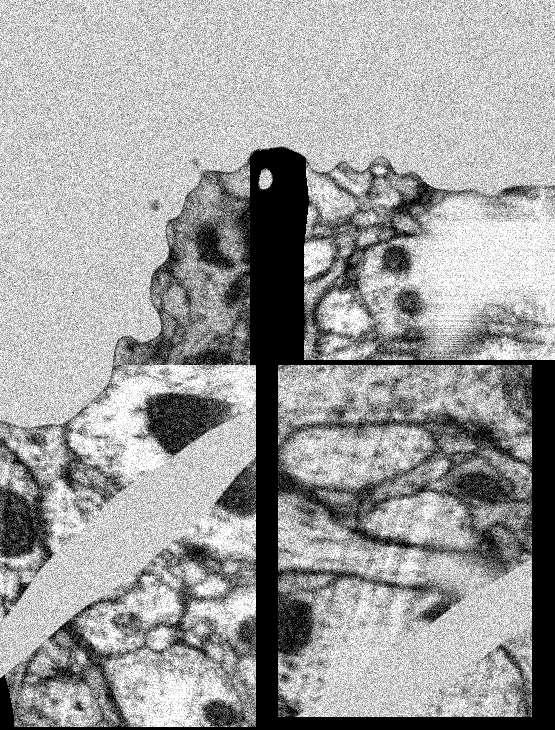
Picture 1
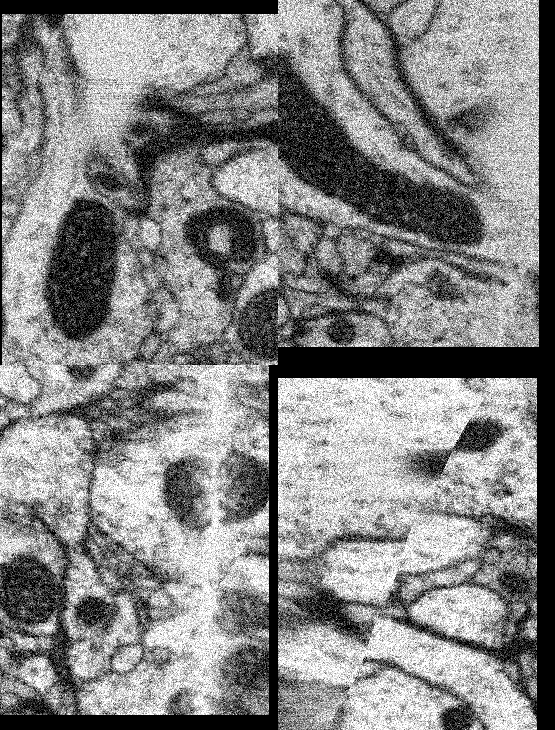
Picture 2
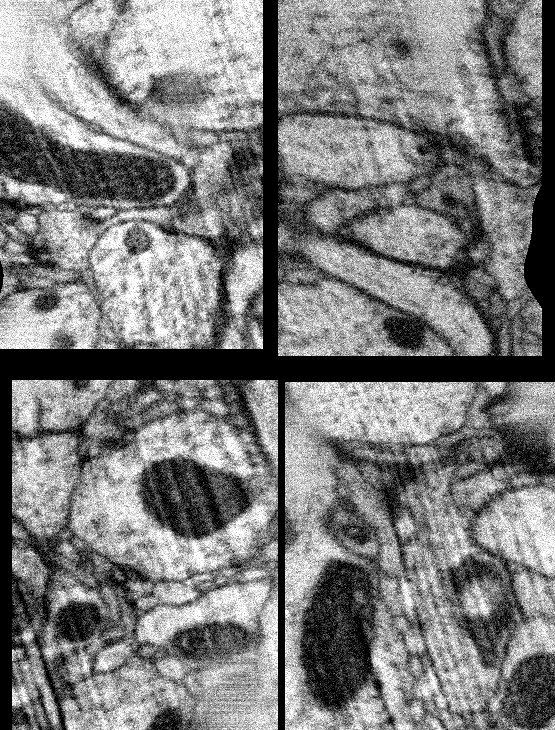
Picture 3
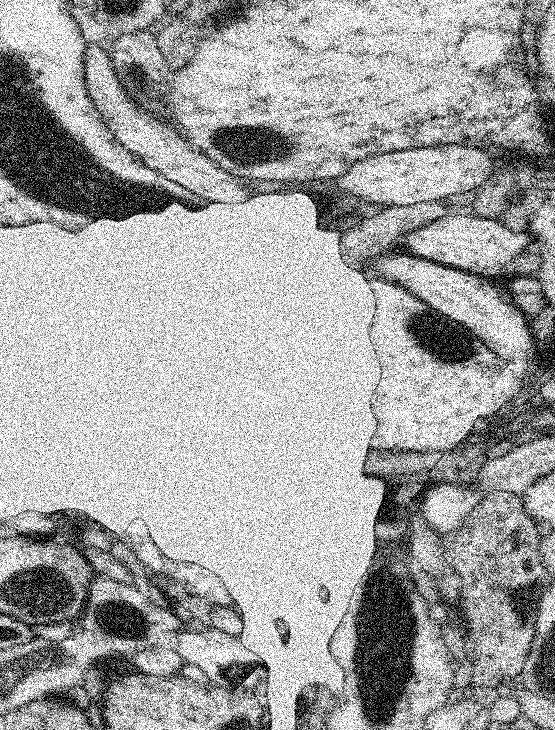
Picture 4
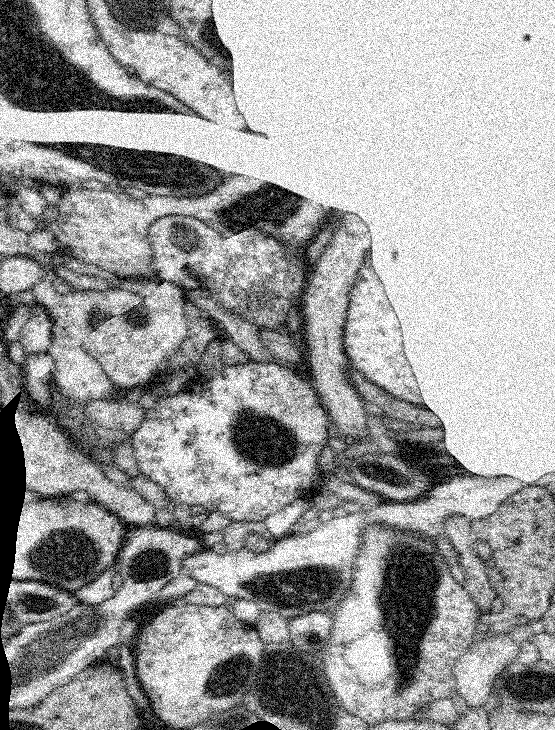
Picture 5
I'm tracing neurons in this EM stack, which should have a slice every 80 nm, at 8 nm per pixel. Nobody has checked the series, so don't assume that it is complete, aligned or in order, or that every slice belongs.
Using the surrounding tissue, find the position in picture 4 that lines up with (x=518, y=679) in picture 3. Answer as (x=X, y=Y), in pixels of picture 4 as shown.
(x=553, y=638)

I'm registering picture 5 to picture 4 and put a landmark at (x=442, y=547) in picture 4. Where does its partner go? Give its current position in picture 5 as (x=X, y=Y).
(x=472, y=518)

